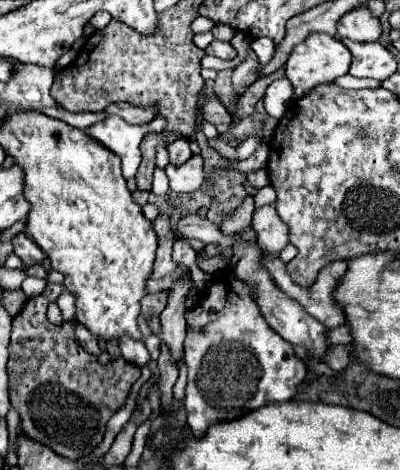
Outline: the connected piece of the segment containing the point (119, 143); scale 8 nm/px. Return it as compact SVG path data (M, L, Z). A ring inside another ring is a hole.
M109 116L103 122L93 124L87 134L107 146L111 152L121 156L123 160L123 176L133 178L141 164L139 144L147 132L159 132L165 126L163 118L155 118L143 126L131 126L117 116Z

